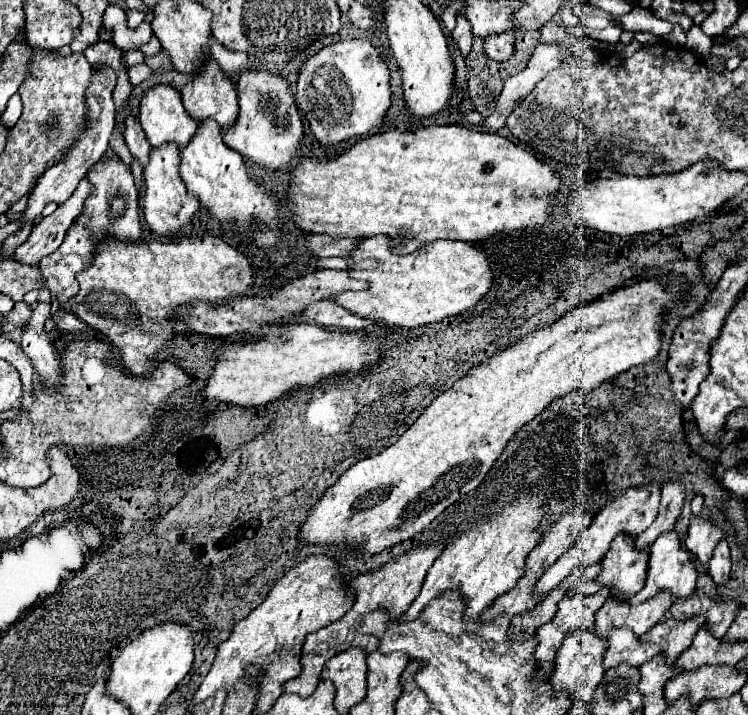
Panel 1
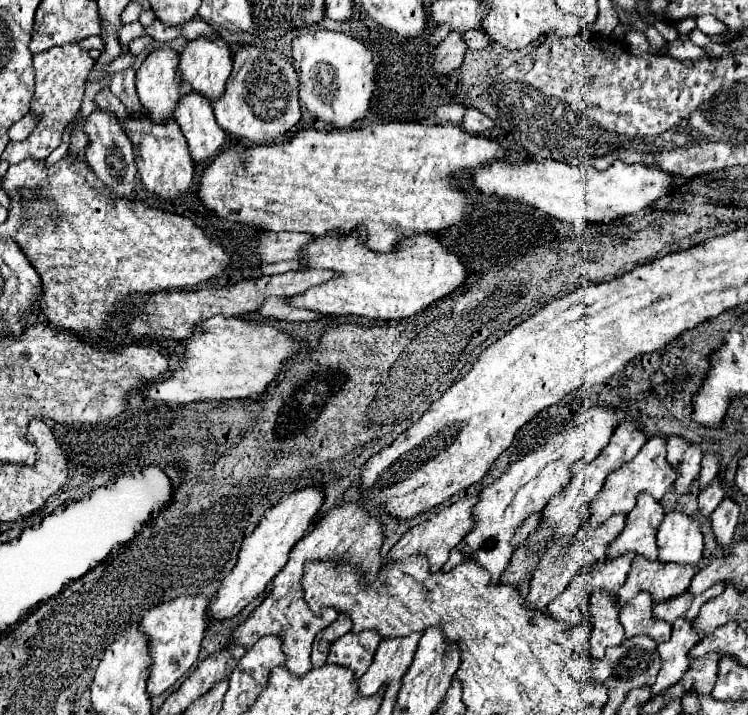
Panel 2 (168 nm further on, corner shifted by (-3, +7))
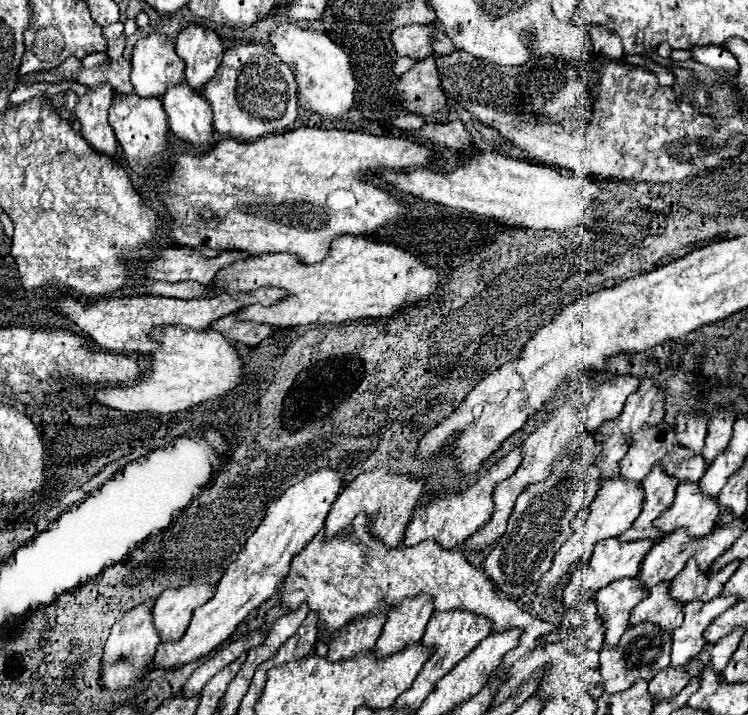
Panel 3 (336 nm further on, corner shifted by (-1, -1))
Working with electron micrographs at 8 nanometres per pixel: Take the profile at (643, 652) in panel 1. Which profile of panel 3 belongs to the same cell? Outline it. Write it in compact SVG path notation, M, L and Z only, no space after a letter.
M660 583L652 587L650 595L632 609L630 625L650 621L650 623L658 623L668 631L674 631L684 619L682 607L684 607L682 603L676 603L670 597L670 583Z

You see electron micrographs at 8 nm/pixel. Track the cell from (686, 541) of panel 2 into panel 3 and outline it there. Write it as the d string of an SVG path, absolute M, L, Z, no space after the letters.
M682 481L676 487L674 503L654 521L654 525L666 533L674 529L686 529L690 537L702 537L712 531L718 521L718 497L704 495L698 483Z

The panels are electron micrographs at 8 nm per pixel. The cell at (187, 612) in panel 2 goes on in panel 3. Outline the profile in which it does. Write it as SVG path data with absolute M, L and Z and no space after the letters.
M184 585L162 591L156 599L152 617L162 641L176 641L184 635L196 607L204 605L214 595L212 585Z

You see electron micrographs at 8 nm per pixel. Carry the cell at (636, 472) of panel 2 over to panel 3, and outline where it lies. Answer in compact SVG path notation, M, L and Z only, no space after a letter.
M658 423L646 431L636 431L634 433L634 443L630 447L630 451L626 453L626 457L622 459L620 465L620 475L634 479L634 481L642 481L646 473L650 473L654 463L662 463L664 471L668 471L670 475L682 479L690 479L690 481L700 481L708 469L708 461L704 459L702 453L692 451L690 447L684 447L682 443L678 443L674 427L668 423Z

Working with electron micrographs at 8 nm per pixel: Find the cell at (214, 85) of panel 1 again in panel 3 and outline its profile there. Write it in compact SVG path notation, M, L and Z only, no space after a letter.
M192 23L178 31L176 53L186 63L186 81L190 83L190 87L200 89L214 77L222 61L224 47L214 29Z

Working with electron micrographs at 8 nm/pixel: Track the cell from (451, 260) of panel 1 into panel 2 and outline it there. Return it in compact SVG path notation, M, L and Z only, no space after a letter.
M358 231L320 239L314 239L308 245L304 259L310 261L310 267L338 271L340 277L292 297L292 305L300 309L312 309L324 315L358 315L382 321L404 319L450 295L468 277L466 265L430 233L408 237L396 251L390 253L376 253L368 249Z

